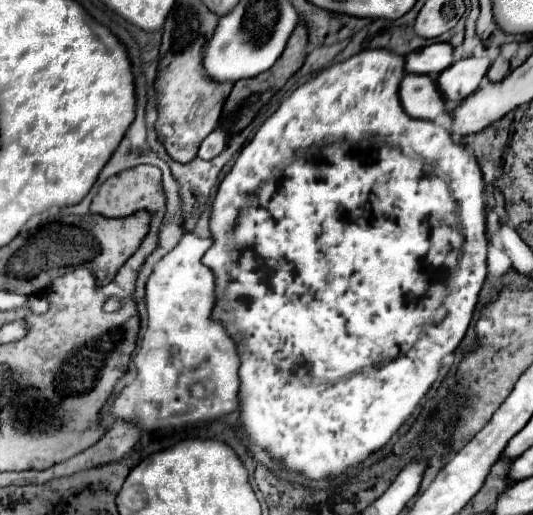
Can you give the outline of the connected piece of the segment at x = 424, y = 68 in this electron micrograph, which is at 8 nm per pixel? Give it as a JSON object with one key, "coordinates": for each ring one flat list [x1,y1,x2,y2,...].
{"coordinates":[[437,42,431,46,419,48,415,52,409,52,405,56,405,72,435,76,439,70,445,70,445,66,451,66,451,62,455,62,453,48,449,44]]}

